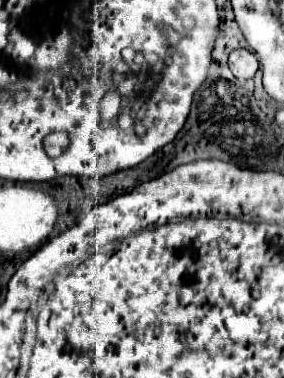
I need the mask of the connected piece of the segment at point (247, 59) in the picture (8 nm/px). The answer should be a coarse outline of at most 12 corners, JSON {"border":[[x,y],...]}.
{"border":[[246,48],[230,54],[228,66],[238,80],[250,80],[258,60]]}

